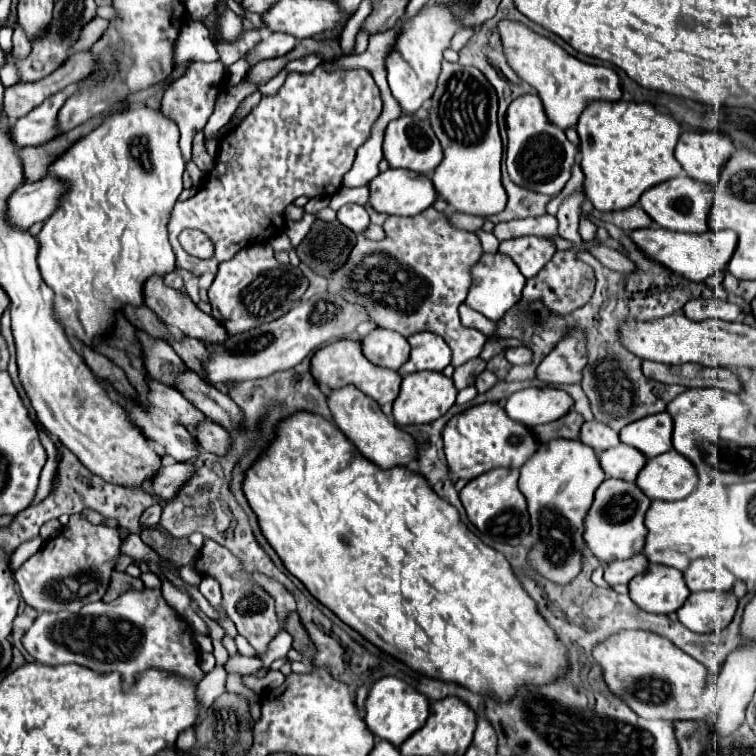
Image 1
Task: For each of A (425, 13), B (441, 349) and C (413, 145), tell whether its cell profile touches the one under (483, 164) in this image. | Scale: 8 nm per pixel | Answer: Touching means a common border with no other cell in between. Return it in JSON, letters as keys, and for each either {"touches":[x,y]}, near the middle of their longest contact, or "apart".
{"A":{"touches":[435,87]},"B":"apart","C":{"touches":[439,144]}}

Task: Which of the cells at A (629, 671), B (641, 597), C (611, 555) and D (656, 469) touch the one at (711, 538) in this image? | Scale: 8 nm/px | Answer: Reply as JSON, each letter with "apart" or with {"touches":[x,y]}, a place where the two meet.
{"A":"apart","B":{"touches":[667,565]},"C":{"touches":[645,526]},"D":{"touches":[683,497]}}

